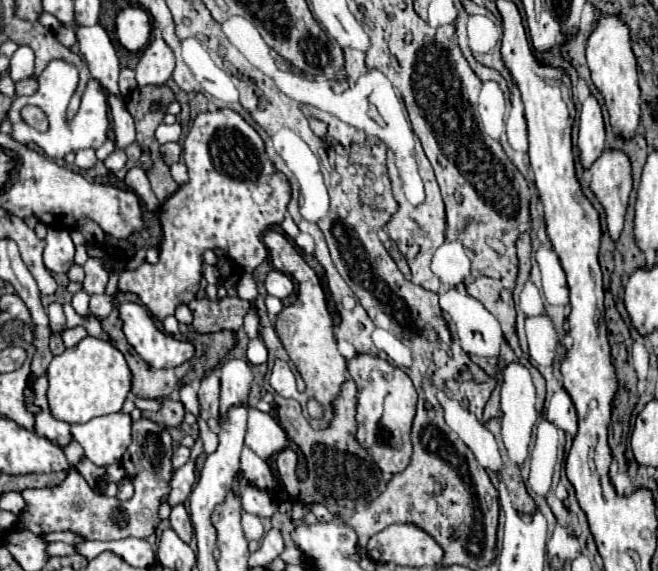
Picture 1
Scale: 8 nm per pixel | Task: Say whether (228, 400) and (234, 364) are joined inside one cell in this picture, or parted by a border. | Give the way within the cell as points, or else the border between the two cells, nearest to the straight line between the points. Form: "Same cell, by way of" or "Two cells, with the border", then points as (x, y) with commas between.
Same cell, by way of (231, 398)

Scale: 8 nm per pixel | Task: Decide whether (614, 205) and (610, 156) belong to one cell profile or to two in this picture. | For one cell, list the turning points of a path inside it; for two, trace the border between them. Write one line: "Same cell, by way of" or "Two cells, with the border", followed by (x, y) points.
Same cell, by way of (608, 181)

